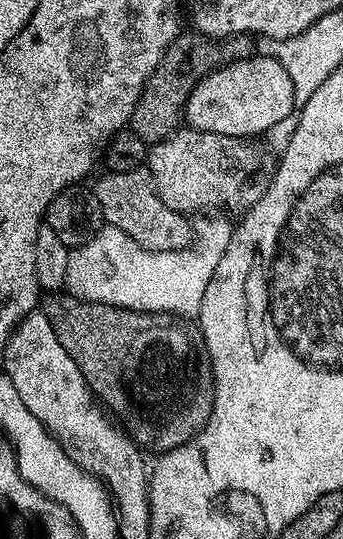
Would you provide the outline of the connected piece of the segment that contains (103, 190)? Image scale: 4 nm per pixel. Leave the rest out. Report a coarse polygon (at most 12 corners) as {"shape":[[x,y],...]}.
{"shape":[[149,169],[92,189],[105,225],[156,252],[185,250],[191,223],[160,200]]}

